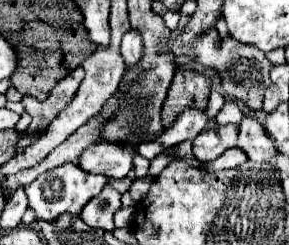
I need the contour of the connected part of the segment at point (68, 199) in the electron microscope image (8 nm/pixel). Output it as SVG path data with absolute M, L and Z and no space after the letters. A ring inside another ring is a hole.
M63 163L51 171L45 171L43 175L39 175L33 183L29 183L25 187L25 193L29 197L29 207L35 211L37 219L45 219L51 221L61 213L71 213L71 215L79 215L79 209L83 209L83 205L101 193L103 185L107 183L107 179L103 175L95 175L95 173L87 173L83 169L79 169L79 165L75 163Z

